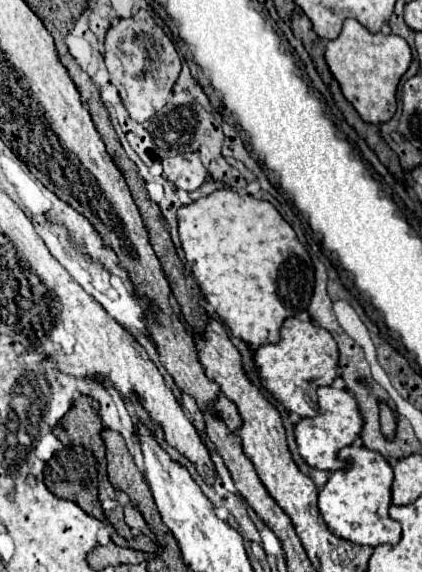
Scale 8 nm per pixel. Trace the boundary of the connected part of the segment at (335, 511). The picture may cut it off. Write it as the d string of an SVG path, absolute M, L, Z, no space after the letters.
M345 446L339 450L339 458L347 462L345 468L333 472L327 484L319 492L319 512L327 528L349 542L379 546L379 544L397 544L401 536L399 522L389 518L391 506L391 484L393 470L389 462L363 446Z

